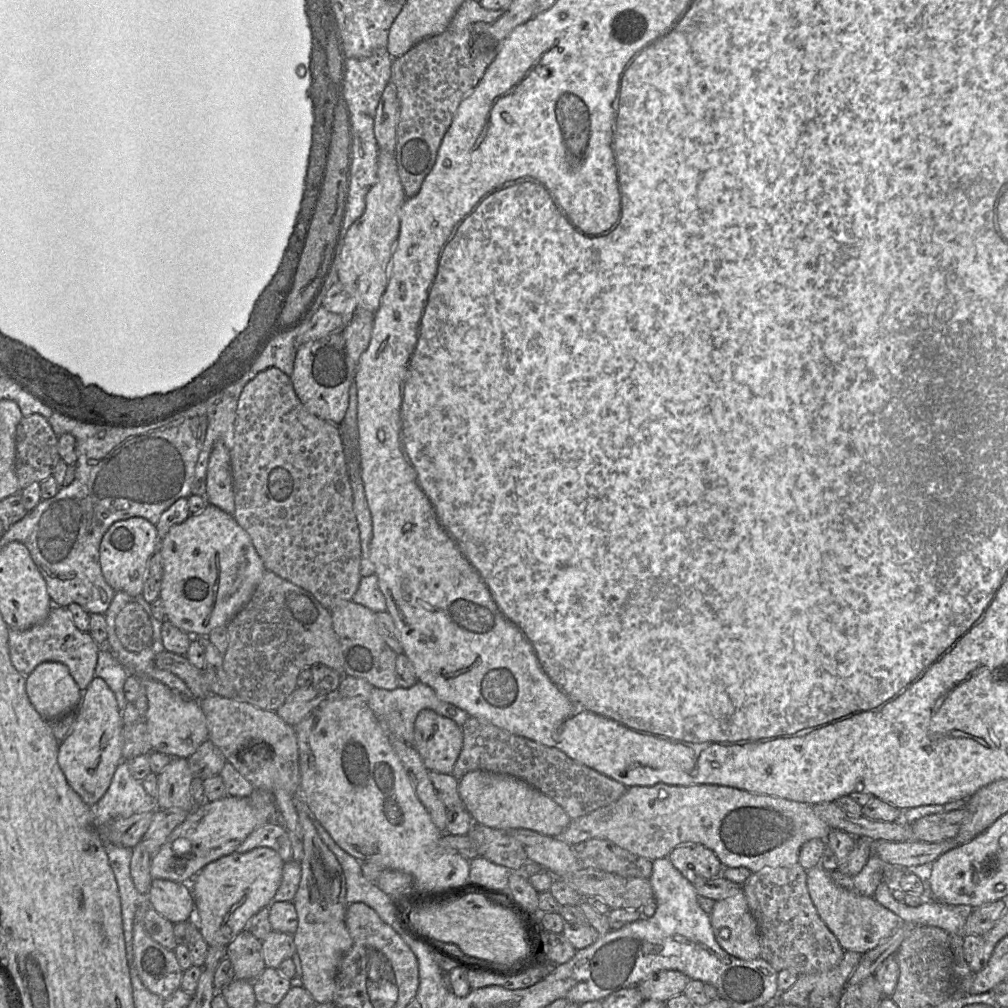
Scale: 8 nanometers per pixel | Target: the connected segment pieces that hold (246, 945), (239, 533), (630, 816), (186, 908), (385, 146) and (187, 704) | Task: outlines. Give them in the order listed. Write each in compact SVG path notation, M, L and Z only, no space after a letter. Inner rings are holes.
M243 930L227 945L227 955L235 980L254 981L265 969L262 941Z
M210 504L202 512L190 515L184 522L173 526L166 536L162 540L159 540L158 552L162 556L164 570L159 598L164 604L166 621L171 622L180 630L190 634L191 637L195 637L195 635L209 635L214 628L227 626L234 616L249 602L266 571L263 561L257 553L249 534L237 523L234 516Z
M658 783L653 786L632 786L609 805L600 807L589 814L572 819L557 838L575 846L585 840L598 838L609 840L633 854L651 859L667 857L680 844L701 843L711 849L723 867L746 867L752 873L765 867L785 867L799 863L801 847L813 838L826 839L831 832L808 803L716 784L690 786Z
M152 879L147 897L151 907L173 924L194 918L194 897L186 883Z
M389 81L374 115L374 133L379 151L395 153L400 103L395 85Z
M139 678L145 689L149 707L145 718L152 751L172 758L189 758L198 747L208 740L206 717L199 700L186 699L177 691L152 678Z

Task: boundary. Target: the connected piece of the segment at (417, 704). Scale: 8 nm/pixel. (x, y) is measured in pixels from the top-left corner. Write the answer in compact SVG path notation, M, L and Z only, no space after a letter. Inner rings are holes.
M419 681L410 688L387 690L373 687L367 705L383 724L391 711L398 711L403 721L402 740L408 745L414 745L415 720L423 709L433 710L460 727L470 717L465 710L441 700L431 687Z

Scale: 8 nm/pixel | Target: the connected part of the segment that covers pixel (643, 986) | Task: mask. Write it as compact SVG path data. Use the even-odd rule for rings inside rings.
M662 970L642 981L637 988L644 1000L666 1003L682 994L691 979L677 970Z

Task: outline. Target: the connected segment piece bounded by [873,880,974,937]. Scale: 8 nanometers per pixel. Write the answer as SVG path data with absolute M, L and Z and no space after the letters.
M883 880L876 888L874 899L895 913L903 923L909 925L934 926L949 935L965 937L965 923L974 909L966 905L948 905L936 900L925 900L916 907L897 901L891 892L891 883Z

